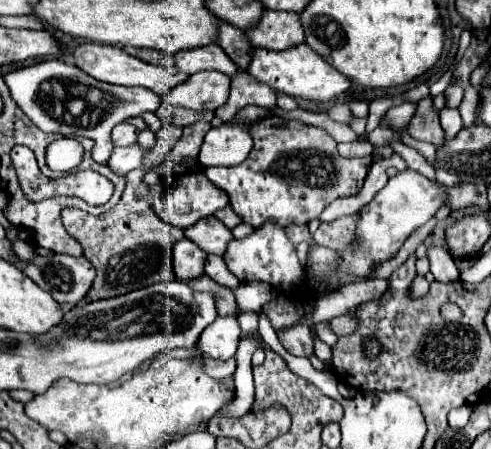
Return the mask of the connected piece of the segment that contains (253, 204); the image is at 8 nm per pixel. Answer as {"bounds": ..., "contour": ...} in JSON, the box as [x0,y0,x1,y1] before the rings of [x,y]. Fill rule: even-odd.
{"bounds":[204,115,372,229],"contour":[[[276,115],[264,117],[252,123],[252,141],[254,147],[246,161],[234,167],[206,167],[204,175],[220,189],[224,189],[230,197],[230,205],[236,215],[254,229],[262,227],[264,223],[272,221],[278,227],[288,225],[306,225],[316,219],[334,199],[338,197],[352,197],[358,195],[364,179],[372,167],[372,157],[340,157],[336,149],[336,141],[320,127],[304,125],[302,121],[286,121]]]}

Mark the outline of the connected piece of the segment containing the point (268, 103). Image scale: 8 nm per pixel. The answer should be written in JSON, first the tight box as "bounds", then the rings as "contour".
{"bounds":[214,71,276,121],"contour":[[[244,71],[244,75],[240,75],[240,79],[232,79],[230,99],[224,107],[216,109],[214,115],[222,121],[228,121],[246,105],[258,105],[258,107],[264,107],[274,113],[276,111],[276,91],[272,91],[270,87],[264,87],[262,83],[256,83]]]}

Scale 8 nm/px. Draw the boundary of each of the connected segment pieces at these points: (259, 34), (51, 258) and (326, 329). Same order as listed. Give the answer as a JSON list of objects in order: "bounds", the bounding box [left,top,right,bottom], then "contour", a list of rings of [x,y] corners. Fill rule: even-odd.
[{"bounds":[246,11,304,51],"contour":[[[264,11],[260,23],[246,31],[254,47],[270,51],[286,51],[304,43],[304,29],[298,13],[286,11]]]},{"bounds":[22,253,96,305],"contour":[[[52,253],[46,257],[34,257],[22,269],[38,287],[48,291],[58,303],[78,305],[96,277],[94,267],[84,257],[72,257]]]},{"bounds":[315,322,338,347],"contour":[[[322,322],[315,326],[315,330],[317,332],[317,335],[319,338],[326,343],[329,347],[332,347],[337,342],[338,338],[333,333],[333,331],[330,329],[330,325],[328,325],[328,322]]]}]

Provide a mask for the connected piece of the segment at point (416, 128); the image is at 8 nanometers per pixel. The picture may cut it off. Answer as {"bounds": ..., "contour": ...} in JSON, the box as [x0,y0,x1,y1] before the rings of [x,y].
{"bounds":[406,97,444,147],"contour":[[[426,97],[418,103],[418,113],[406,129],[414,139],[428,141],[436,147],[440,147],[444,143],[444,131],[438,121],[438,111],[434,111],[434,107],[432,107],[432,97]]]}

